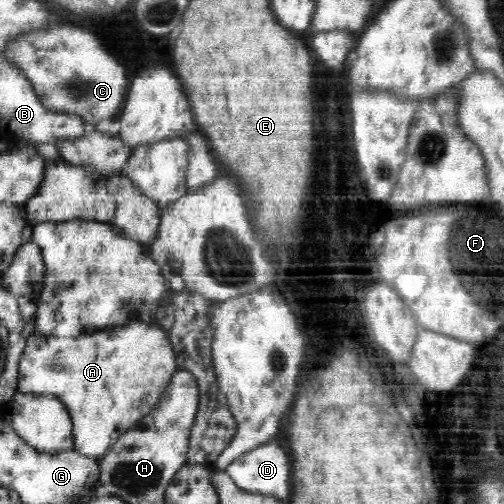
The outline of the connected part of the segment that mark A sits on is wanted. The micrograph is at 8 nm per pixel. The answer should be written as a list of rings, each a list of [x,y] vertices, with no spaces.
[[[143,320],[88,336],[52,337],[34,332],[20,358],[17,390],[60,398],[72,418],[74,450],[99,459],[140,418],[151,414],[178,368],[167,331]]]

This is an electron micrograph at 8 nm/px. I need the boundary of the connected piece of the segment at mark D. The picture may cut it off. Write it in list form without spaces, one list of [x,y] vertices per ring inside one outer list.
[[[261,444],[236,457],[224,471],[242,490],[278,498],[290,494],[290,458],[280,444]]]

